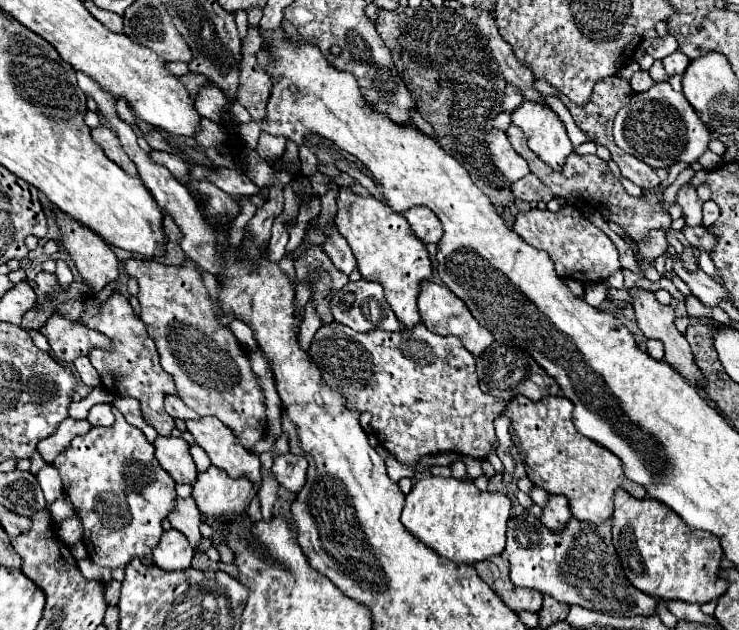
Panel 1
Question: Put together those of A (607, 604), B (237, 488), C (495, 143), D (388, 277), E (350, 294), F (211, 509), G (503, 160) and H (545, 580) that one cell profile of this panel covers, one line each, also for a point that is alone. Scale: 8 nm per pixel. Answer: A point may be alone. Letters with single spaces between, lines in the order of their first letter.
A H
B F
C G
D
E

